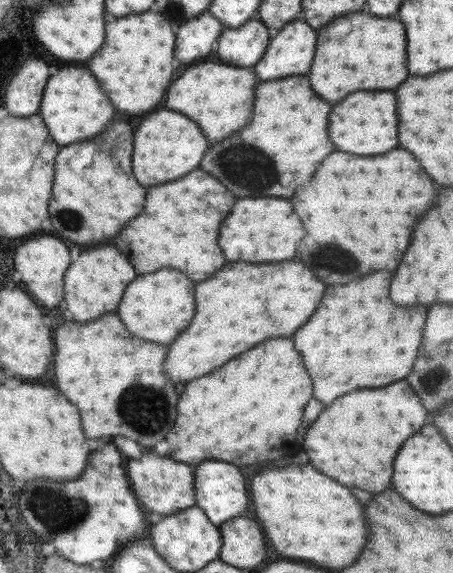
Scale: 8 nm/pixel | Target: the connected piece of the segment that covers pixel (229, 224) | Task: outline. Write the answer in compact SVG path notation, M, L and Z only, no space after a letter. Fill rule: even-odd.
M238 200L236 208L232 208L232 216L224 220L224 232L220 232L220 248L224 248L224 256L228 256L228 262L282 262L296 256L296 244L302 240L304 234L306 230L288 200Z

